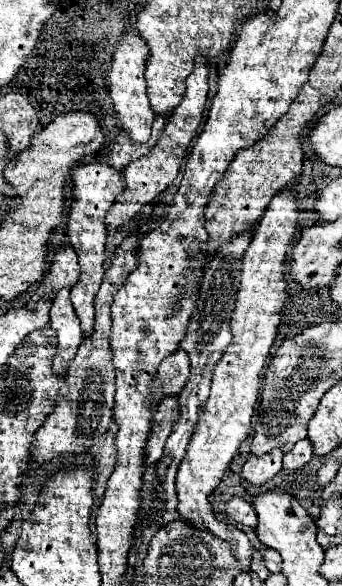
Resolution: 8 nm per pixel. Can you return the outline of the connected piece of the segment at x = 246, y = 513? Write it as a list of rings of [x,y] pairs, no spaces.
[[[233,498],[227,506],[227,518],[229,522],[235,522],[235,524],[241,524],[241,526],[249,526],[249,528],[255,528],[255,510],[251,508],[251,504],[243,498]]]

